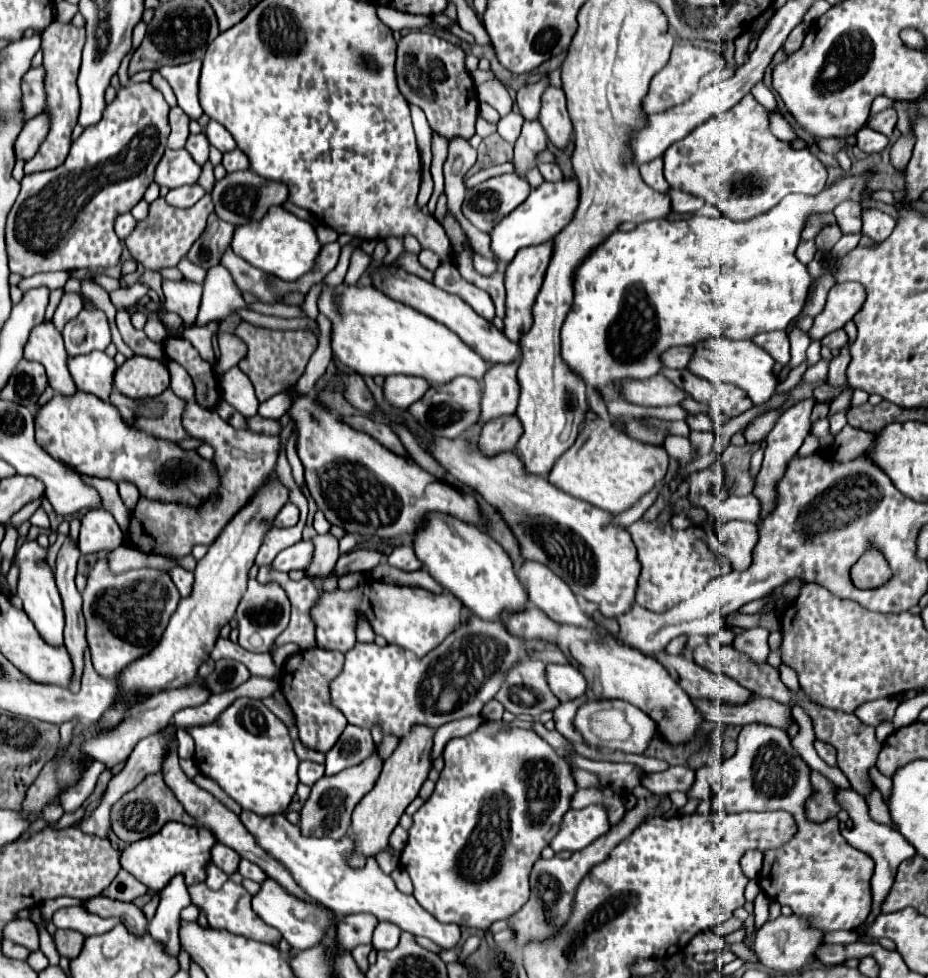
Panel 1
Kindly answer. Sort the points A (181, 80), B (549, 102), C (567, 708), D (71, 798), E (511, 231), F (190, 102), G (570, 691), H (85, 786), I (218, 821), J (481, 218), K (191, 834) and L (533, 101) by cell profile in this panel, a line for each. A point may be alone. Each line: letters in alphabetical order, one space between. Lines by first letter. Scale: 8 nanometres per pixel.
A F
B
C
D H
E
G
I
J
K
L

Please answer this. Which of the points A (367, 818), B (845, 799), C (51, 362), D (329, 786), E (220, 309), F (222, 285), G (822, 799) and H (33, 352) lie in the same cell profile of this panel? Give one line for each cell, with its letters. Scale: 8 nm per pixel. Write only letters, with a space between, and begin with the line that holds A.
A
B
C H
D
E F
G

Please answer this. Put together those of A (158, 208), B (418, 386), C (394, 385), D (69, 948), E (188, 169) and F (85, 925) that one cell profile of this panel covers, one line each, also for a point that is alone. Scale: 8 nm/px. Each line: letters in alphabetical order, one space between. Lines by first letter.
A
B C
D
E
F

